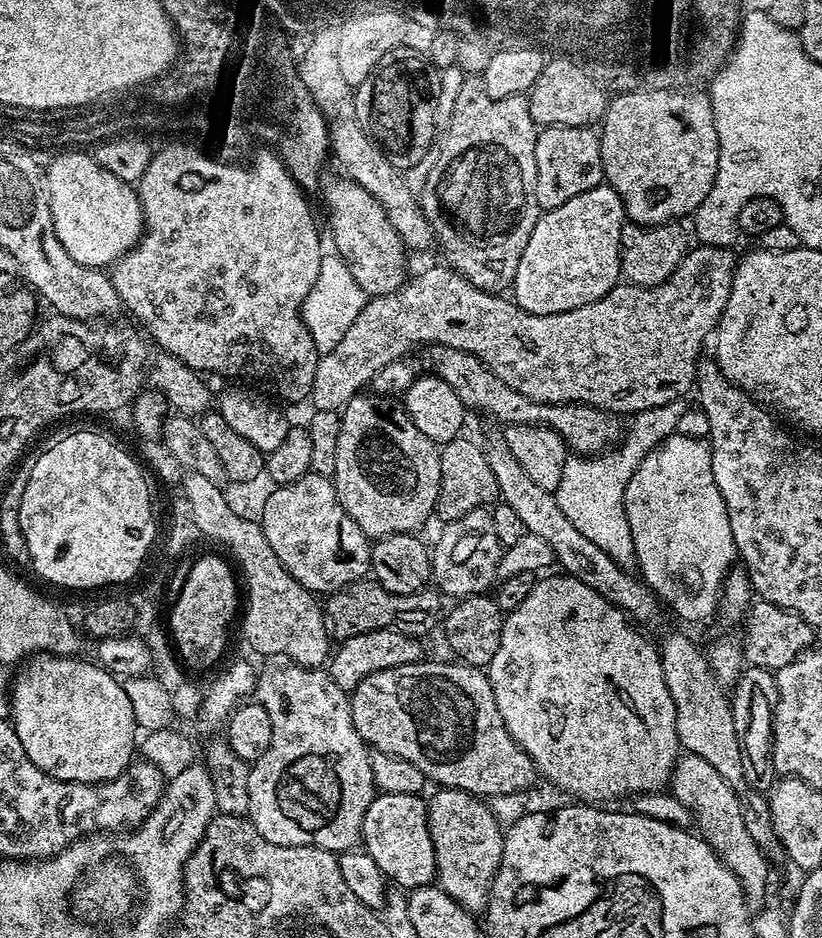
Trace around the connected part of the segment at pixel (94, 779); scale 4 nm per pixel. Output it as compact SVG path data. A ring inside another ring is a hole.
M45 651L33 655L29 659L32 661L17 676L15 673L14 683L10 688L10 723L16 729L18 738L22 742L22 750L26 750L26 754L30 758L30 762L34 762L34 766L38 766L46 774L50 774L59 780L69 780L75 784L101 784L107 780L118 778L118 774L125 772L128 765L132 763L134 753L138 748L138 736L136 740L138 725L135 720L134 710L131 709L130 698L126 696L121 681L91 659L88 659L89 661L84 659L75 656L53 656L51 652Z

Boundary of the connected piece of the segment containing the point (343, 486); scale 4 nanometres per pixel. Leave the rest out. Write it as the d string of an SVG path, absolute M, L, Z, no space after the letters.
M361 394L340 412L338 466L334 477L338 502L349 518L370 538L415 533L428 519L433 519L440 493L440 448L426 438L410 418L399 399L389 396Z

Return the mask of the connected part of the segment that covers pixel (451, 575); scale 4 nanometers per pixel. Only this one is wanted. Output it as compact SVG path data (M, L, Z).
M479 508L443 525L432 554L432 580L445 597L465 598L487 593L497 583L502 549L494 534L494 518L488 508Z

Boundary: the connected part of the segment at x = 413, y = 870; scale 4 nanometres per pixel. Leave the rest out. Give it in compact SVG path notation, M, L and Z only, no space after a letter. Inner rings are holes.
M380 792L370 802L370 810L366 810L366 818L362 829L362 848L378 862L385 877L393 885L401 884L404 890L427 888L436 880L436 859L434 858L434 842L432 841L432 825L428 822L428 804L423 795L390 794Z

